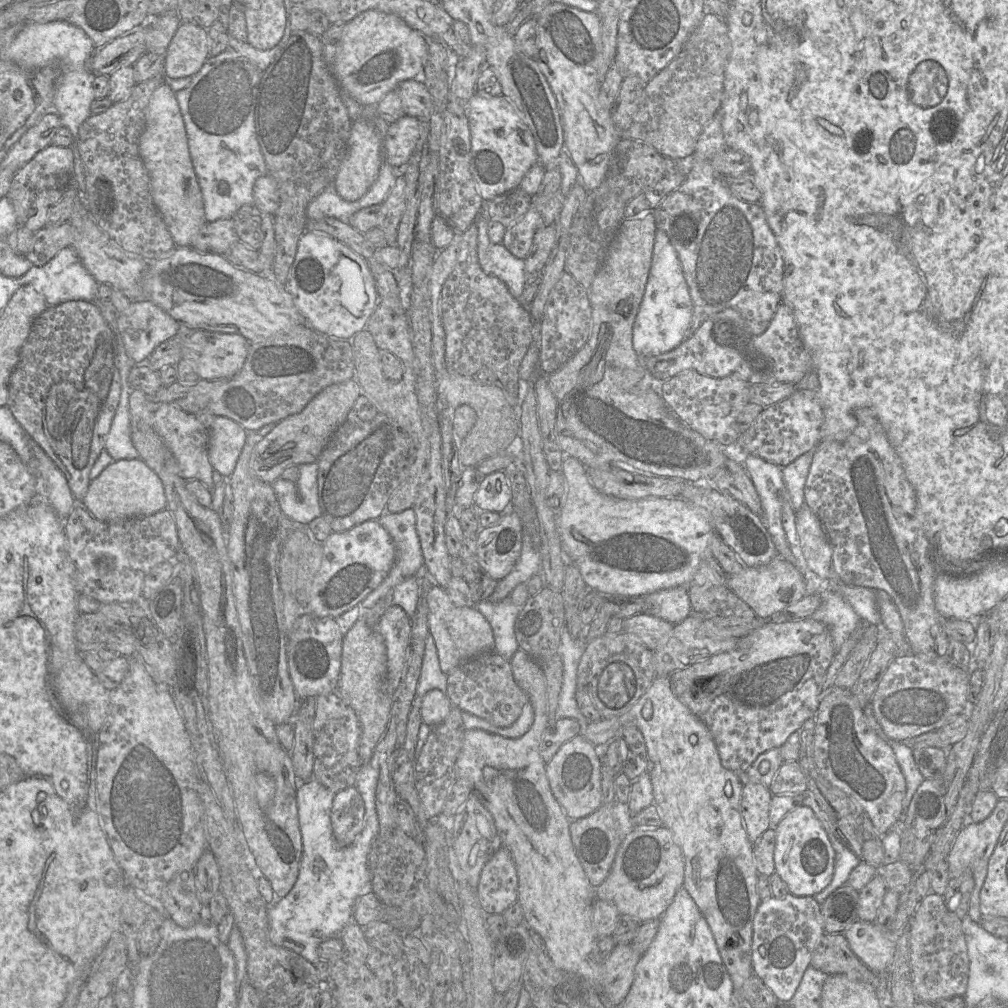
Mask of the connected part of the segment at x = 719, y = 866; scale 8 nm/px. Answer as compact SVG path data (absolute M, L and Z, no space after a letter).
M668 676L655 677L647 692L625 714L590 722L587 726L583 726L580 734L597 748L604 748L626 725L636 726L644 737L649 759L648 773L652 783L653 803L658 809L662 826L670 830L684 856L683 887L705 917L732 980L736 999L741 998L743 984L753 974L751 960L753 920L761 903L757 892L758 871L753 855L754 844L748 839L741 817L741 795L747 783L745 774L735 773L722 766L710 731L676 697Z

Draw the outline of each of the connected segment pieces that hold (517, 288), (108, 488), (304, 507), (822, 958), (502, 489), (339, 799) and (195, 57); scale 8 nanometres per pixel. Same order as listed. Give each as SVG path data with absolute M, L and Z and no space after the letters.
M485 202L476 219L479 264L486 274L500 279L507 286L511 295L519 300L527 279L525 262L511 254L503 243L493 244L490 242L488 237L489 221Z
M142 459L113 461L100 476L90 482L81 504L95 519L102 522L146 517L167 509L163 483Z
M318 463L301 464L296 481L279 478L272 483L281 511L290 520L308 524L320 517L318 501Z
M825 933L812 954L810 965L828 975L842 974L877 988L877 974L855 955L844 933Z
M503 471L485 476L476 492L475 504L485 511L497 512L501 515L511 512L512 491Z
M355 786L335 794L331 809L333 836L339 846L353 843L364 828L365 803Z
M182 23L165 53L164 77L192 77L209 57L207 29L199 23Z

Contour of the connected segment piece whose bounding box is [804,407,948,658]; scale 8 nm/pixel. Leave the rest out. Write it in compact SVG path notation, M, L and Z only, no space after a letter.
M859 407L856 410L856 418L858 425L846 440L823 440L815 447L812 464L804 488L805 502L819 517L828 534L832 546L832 572L847 585L862 586L874 590L885 591L891 597L898 609L905 636L910 647L910 652L917 656L925 656L927 658L943 657L946 654L948 646L948 638L943 628L943 622L946 618L942 617L935 607L934 582L937 575L937 569L929 553L929 538L917 519L916 492L907 479L901 459L891 445L875 412L869 407Z

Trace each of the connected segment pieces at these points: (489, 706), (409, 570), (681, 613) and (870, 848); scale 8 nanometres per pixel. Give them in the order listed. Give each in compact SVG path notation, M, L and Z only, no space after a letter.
M495 651L468 659L453 669L447 678L447 695L453 706L498 727L511 726L529 702L514 679L510 660Z
M412 508L399 513L384 512L377 520L390 535L396 556L385 579L357 605L363 608L372 608L380 600L388 598L396 585L414 577L424 566L424 557L416 531L416 515Z
M676 586L642 596L645 613L677 625L692 614L687 586Z
M814 716L808 719L799 732L800 736L800 755L798 762L806 778L808 792L817 801L820 808L827 813L833 825L834 833L839 841L851 850L860 861L864 861L872 866L879 867L885 863L885 852L882 844L882 836L873 827L873 824L863 808L850 796L831 785L819 773L814 761Z

